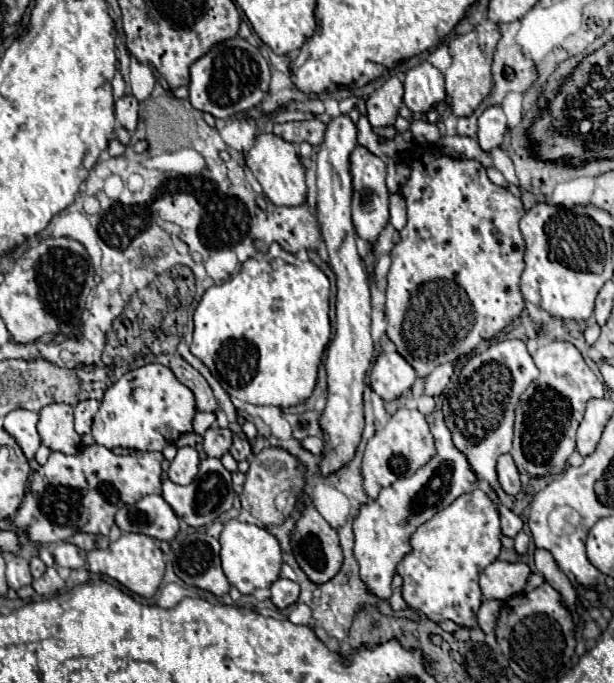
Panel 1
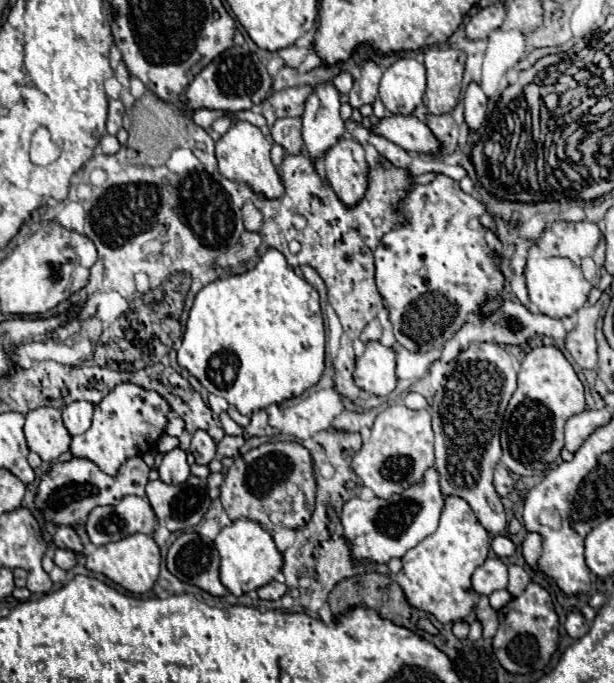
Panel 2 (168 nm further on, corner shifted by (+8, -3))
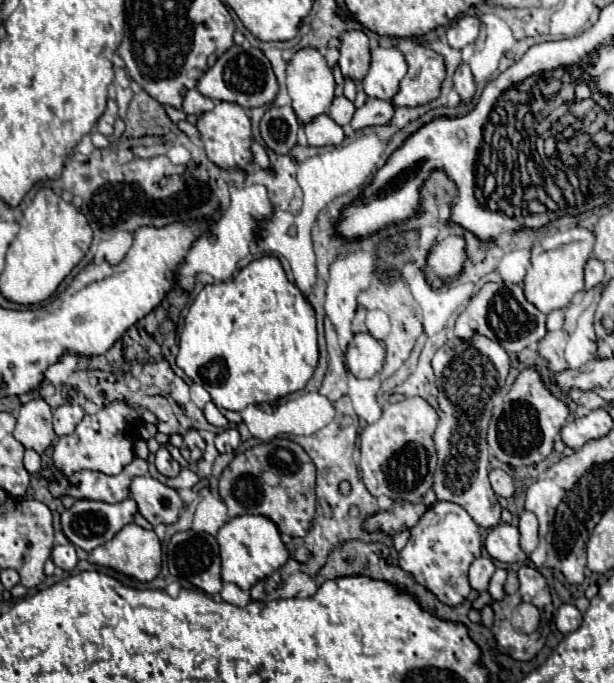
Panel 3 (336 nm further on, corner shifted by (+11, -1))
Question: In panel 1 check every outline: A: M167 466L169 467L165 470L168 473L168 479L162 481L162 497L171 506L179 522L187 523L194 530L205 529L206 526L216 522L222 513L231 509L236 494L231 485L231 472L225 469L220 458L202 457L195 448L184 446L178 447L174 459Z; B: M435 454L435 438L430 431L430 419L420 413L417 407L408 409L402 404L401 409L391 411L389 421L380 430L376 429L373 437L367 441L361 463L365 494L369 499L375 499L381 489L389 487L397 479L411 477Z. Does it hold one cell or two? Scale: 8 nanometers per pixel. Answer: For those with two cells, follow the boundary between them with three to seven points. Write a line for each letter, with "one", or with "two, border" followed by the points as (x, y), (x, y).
A: two, border (201, 456), (196, 475), (187, 484), (178, 484), (168, 479)
B: one

